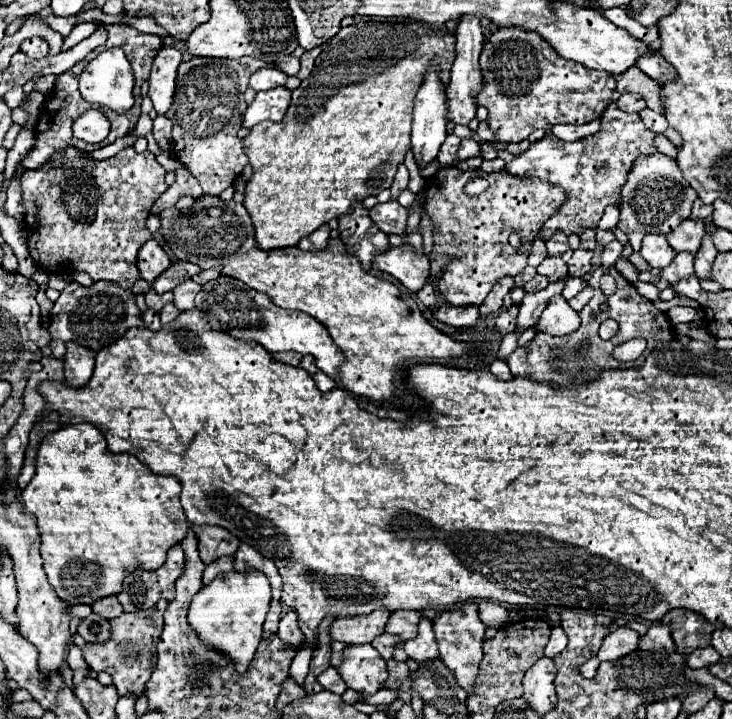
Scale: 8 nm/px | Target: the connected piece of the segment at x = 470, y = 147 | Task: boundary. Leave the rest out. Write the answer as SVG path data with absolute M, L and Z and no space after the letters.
M462 140L460 150L458 150L458 160L476 158L476 156L480 156L480 144L476 140Z

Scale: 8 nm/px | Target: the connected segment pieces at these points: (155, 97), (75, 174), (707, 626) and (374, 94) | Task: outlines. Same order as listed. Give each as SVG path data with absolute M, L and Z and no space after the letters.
M162 48L154 58L150 72L150 92L154 110L158 114L166 114L174 102L176 90L176 70L182 62L182 52L178 48Z
M70 148L70 156L66 156L66 160L54 160L54 164L46 164L46 168L38 170L38 172L30 172L26 170L24 176L20 178L22 180L22 202L24 202L24 208L26 208L26 226L28 226L28 250L30 250L30 256L34 258L34 262L42 268L42 270L48 270L48 272L88 272L92 276L92 280L108 280L108 282L114 282L114 284L120 284L122 288L130 290L134 286L134 282L138 280L138 268L136 268L136 256L138 256L138 250L142 248L142 244L146 244L146 240L152 238L152 234L146 230L146 218L148 218L148 210L150 210L150 204L154 204L154 200L168 188L166 182L164 182L164 174L166 170L156 162L154 154L152 152L134 152L134 148L124 148L122 152L118 152L114 158L108 158L108 160L102 160L102 162L94 162L94 160L88 160L88 152L74 152L74 148Z
M682 608L668 612L662 622L670 628L672 640L680 654L690 654L698 648L710 646L710 636L716 630L714 624L710 624L702 614Z
M358 22L352 24L348 28L340 28L340 32L330 38L320 56L316 58L314 70L312 74L302 80L302 84L292 92L292 102L288 106L288 112L284 116L282 122L260 122L256 126L250 128L250 134L244 138L244 148L246 154L250 158L250 164L254 168L254 174L246 186L246 198L244 198L244 206L250 212L250 218L254 222L256 228L256 242L260 248L264 250L272 250L272 248L288 248L288 246L296 246L300 238L312 234L316 228L320 228L322 224L330 222L332 218L340 218L342 214L348 214L352 210L352 202L364 200L368 196L376 196L378 192L382 192L384 188L390 188L394 174L398 170L398 166L404 162L406 152L410 150L410 126L412 126L412 108L414 108L414 96L418 92L418 88L422 86L424 74L428 72L430 64L438 64L438 72L440 72L440 80L444 86L448 86L450 82L450 68L452 62L456 58L456 38L452 32L448 30L440 30L422 22Z

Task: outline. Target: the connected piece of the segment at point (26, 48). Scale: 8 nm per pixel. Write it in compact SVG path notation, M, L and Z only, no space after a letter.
M28 38L22 42L22 52L30 58L44 58L48 54L48 42L44 38Z

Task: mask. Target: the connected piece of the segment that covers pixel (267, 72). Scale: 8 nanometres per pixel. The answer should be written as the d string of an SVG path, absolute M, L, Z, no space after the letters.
M262 68L258 72L252 74L250 78L250 86L260 92L260 90L270 90L270 88L276 88L276 86L284 86L286 84L286 74L276 70L276 68Z

